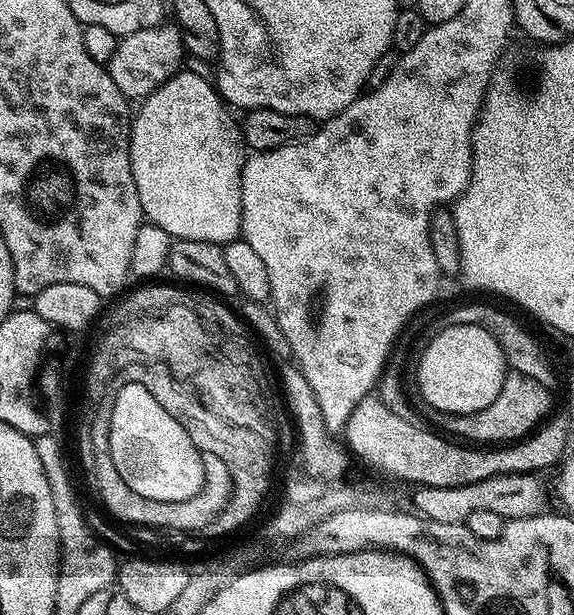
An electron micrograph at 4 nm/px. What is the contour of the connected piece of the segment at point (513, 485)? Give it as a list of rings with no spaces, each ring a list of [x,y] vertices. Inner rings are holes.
[[[508,473],[507,475],[497,475],[488,477],[488,481],[472,481],[472,485],[456,485],[455,487],[420,487],[415,486],[413,510],[425,519],[432,521],[448,521],[449,523],[465,523],[468,513],[477,513],[480,509],[488,509],[492,513],[500,513],[504,520],[523,519],[533,515],[543,514],[546,507],[546,491],[548,495],[548,483],[545,483],[541,474],[535,473]]]

